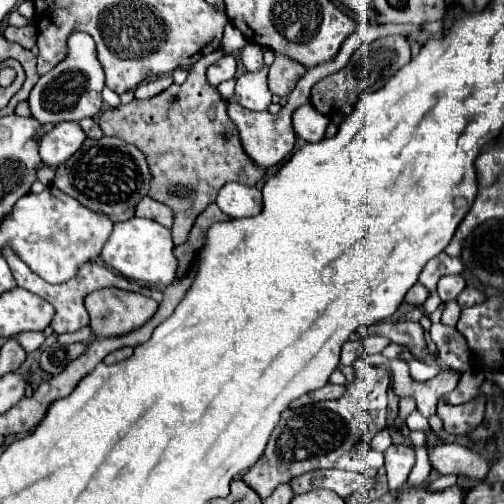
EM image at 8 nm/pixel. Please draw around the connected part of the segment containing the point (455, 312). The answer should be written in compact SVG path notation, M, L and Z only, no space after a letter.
M448 301L444 305L444 311L442 311L442 323L444 325L456 325L458 317L460 317L460 305L456 301Z

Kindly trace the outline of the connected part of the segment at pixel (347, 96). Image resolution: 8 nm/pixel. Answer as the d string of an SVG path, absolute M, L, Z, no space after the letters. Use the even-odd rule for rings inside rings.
M392 35L392 37L382 37L376 39L368 45L360 45L358 51L350 57L350 63L342 69L336 71L334 75L328 75L326 79L320 79L312 87L312 99L310 103L322 113L322 115L336 115L344 105L354 105L358 103L360 95L366 91L378 91L384 87L392 75L396 75L406 63L410 61L410 45L402 35Z

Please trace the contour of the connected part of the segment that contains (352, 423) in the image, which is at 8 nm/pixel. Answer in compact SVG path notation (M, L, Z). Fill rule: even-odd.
M362 359L356 361L356 381L346 385L346 393L336 401L310 403L298 409L286 409L280 423L270 435L266 451L254 467L242 477L262 499L270 497L276 485L294 479L296 475L316 469L346 469L364 471L362 457L370 447L370 437L386 429L386 391L390 375L381 367L373 367Z

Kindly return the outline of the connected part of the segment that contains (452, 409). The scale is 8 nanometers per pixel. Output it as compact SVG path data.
M480 395L468 403L462 403L462 405L452 405L442 399L438 403L438 415L444 421L444 431L448 431L452 435L474 431L482 423L484 405L486 405L484 395Z

